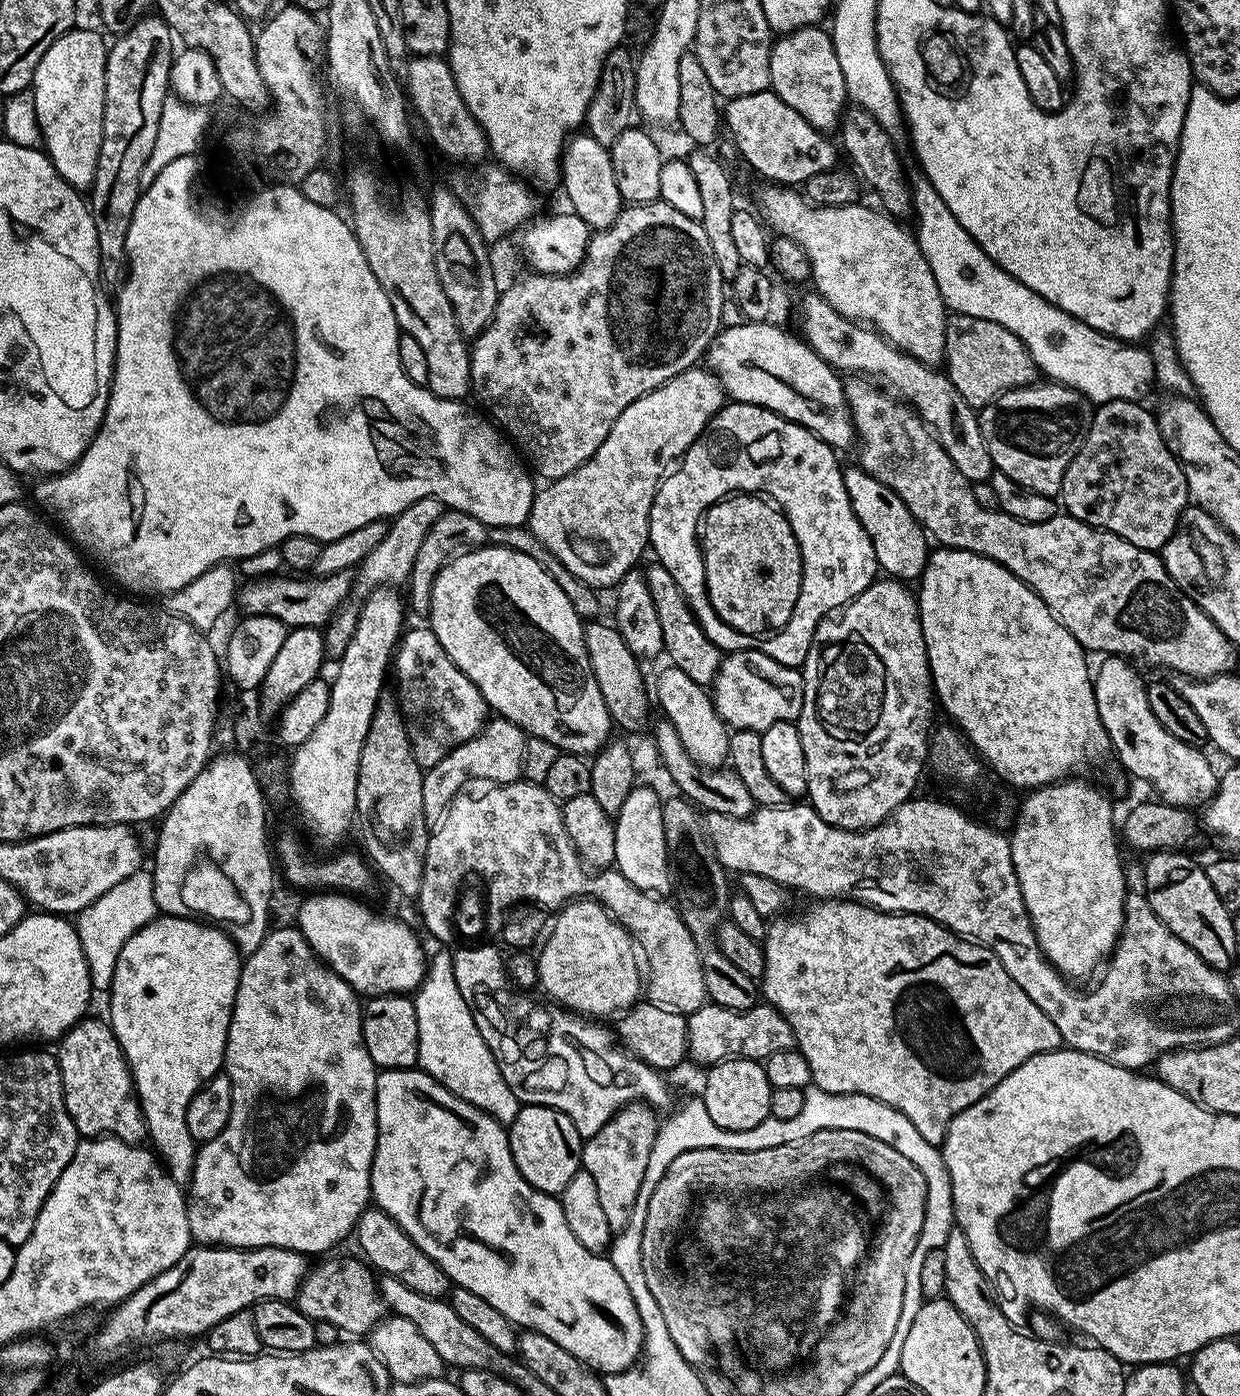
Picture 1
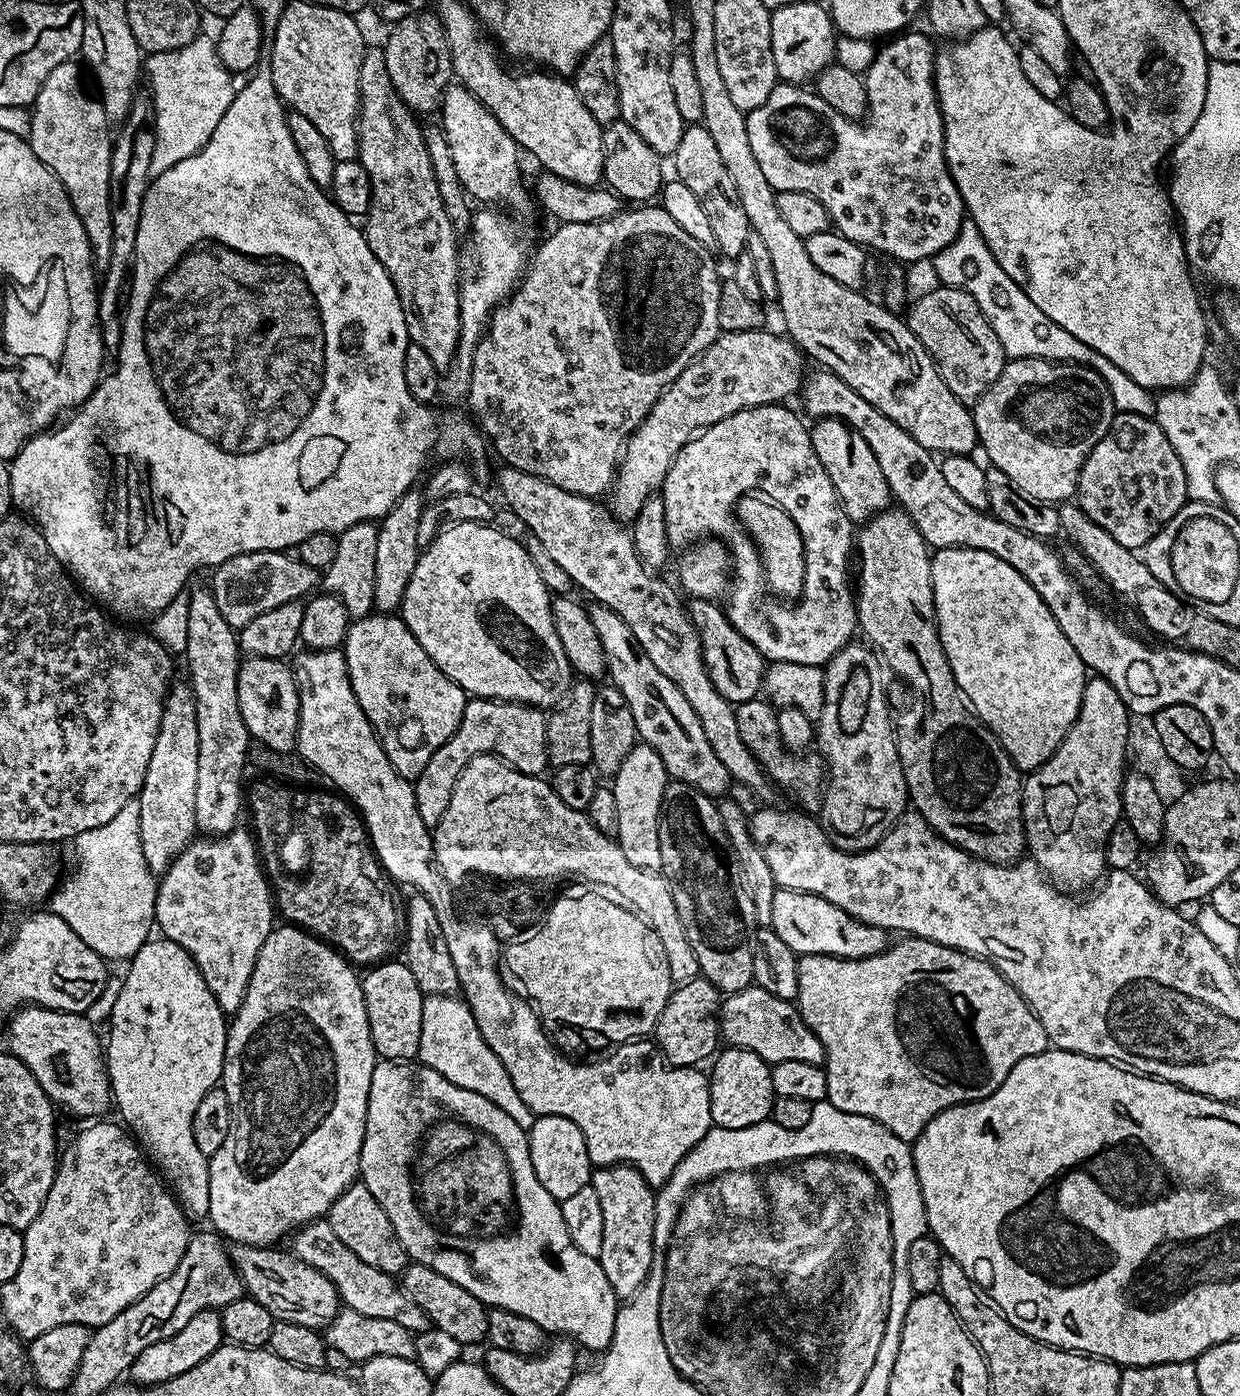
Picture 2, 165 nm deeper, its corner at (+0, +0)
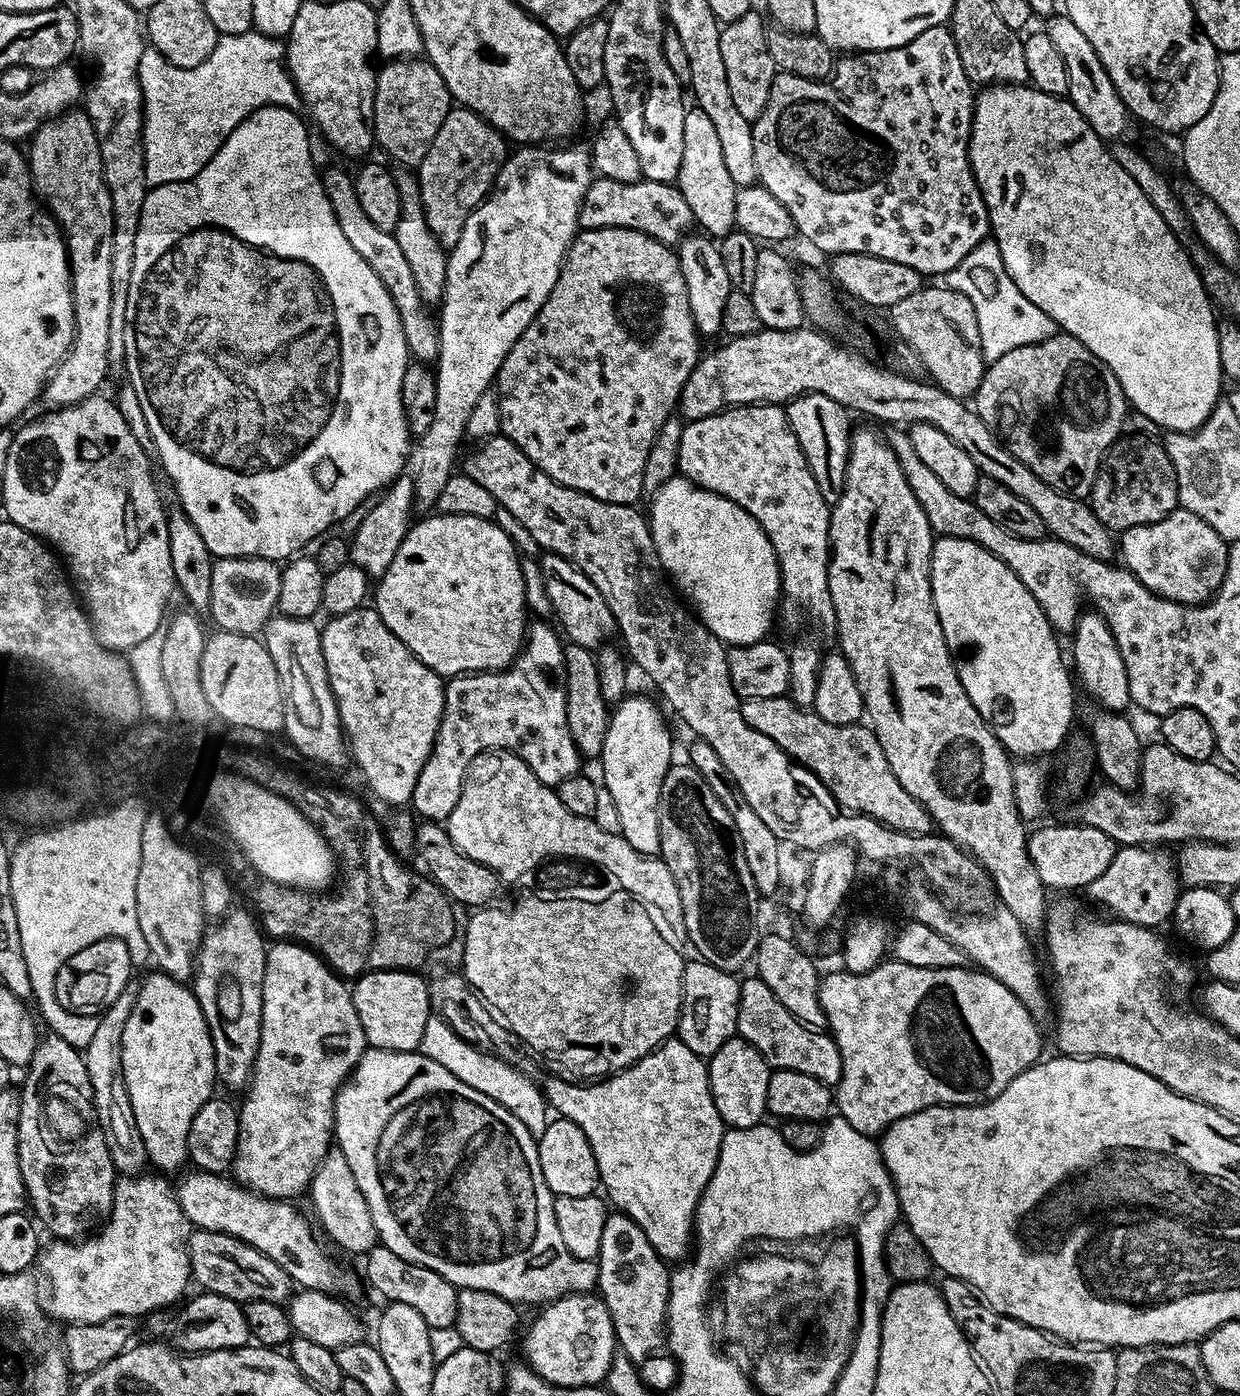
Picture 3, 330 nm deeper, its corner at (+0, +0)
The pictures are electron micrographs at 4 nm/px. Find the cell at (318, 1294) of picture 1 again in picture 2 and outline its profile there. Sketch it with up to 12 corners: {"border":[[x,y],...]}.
{"border":[[235,1244],[247,1295],[276,1321],[322,1330],[334,1284],[289,1251]]}

